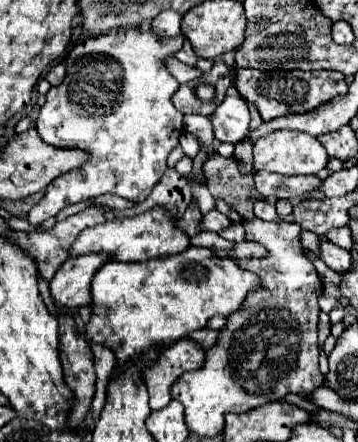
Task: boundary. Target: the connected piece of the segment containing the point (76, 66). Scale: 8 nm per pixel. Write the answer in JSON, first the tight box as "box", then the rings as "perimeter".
{"box":[28,27,184,225],"perimeter":[[[128,27],[90,37],[68,51],[64,57],[66,77],[62,85],[50,87],[46,105],[40,109],[36,119],[36,129],[40,137],[54,147],[78,147],[88,151],[90,161],[86,161],[82,169],[68,171],[48,185],[44,199],[28,213],[28,221],[32,225],[54,217],[66,205],[80,203],[102,193],[114,193],[134,203],[140,203],[150,195],[152,187],[166,171],[170,151],[178,145],[178,139],[184,133],[184,115],[172,105],[172,95],[178,91],[180,83],[168,73],[164,63],[166,57],[172,57],[182,47],[182,43],[184,35],[160,39],[152,29],[140,31],[138,27]]]}

